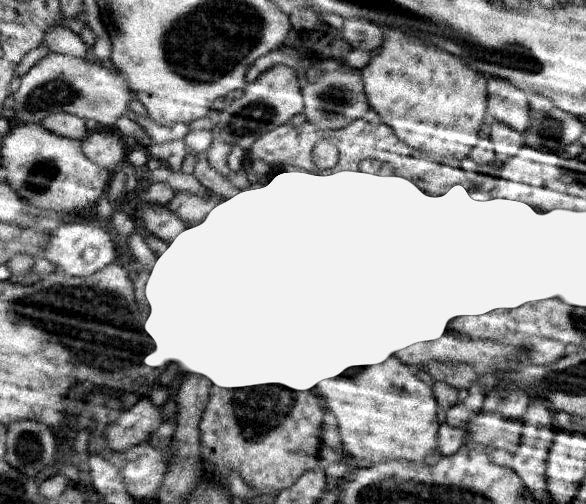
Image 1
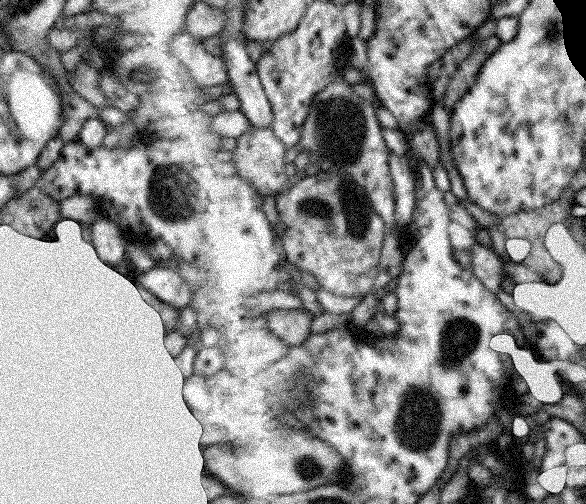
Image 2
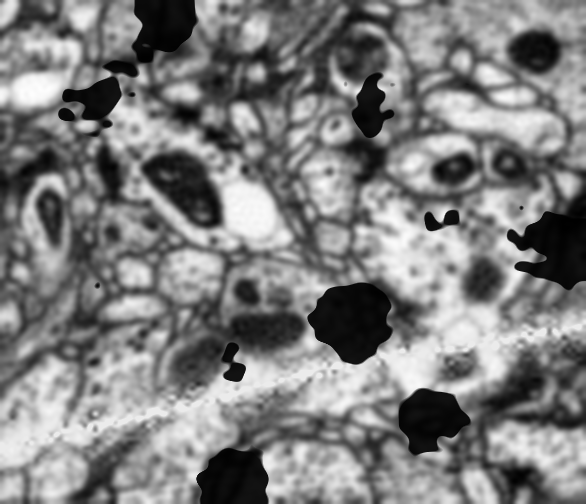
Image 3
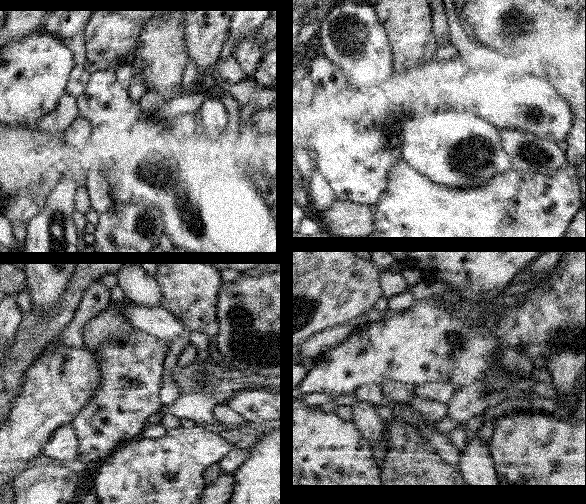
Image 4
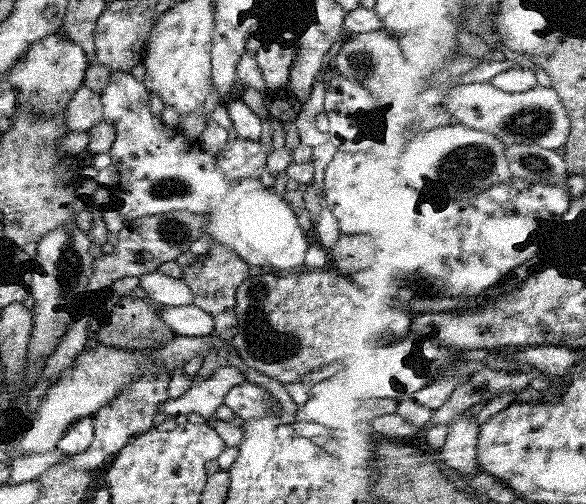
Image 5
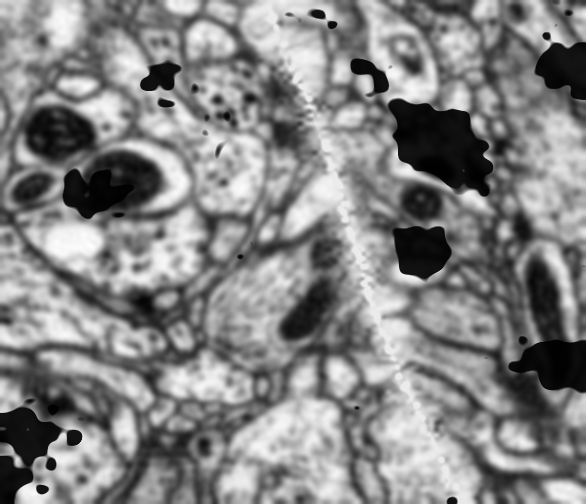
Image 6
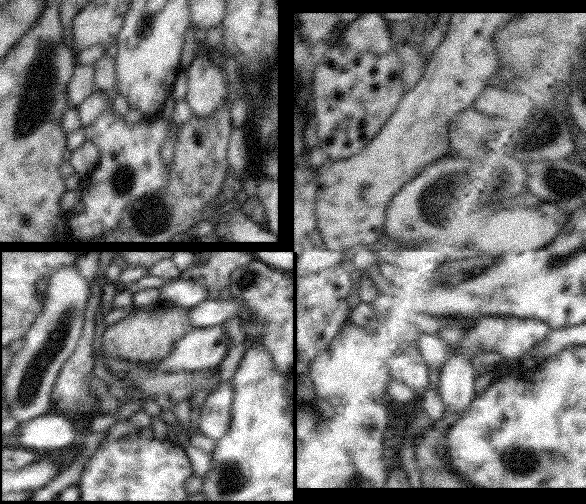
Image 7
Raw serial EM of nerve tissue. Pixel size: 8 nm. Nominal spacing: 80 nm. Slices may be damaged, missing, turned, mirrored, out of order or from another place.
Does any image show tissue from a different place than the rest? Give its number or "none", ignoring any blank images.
1

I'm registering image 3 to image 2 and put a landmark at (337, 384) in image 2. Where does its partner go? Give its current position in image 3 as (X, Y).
(402, 239)

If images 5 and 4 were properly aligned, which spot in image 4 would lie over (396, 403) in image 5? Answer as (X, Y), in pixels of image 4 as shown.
(412, 390)

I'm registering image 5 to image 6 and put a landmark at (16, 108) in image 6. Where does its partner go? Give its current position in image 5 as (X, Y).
(570, 100)

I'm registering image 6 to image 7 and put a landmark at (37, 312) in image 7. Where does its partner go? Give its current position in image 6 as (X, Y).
(574, 292)

